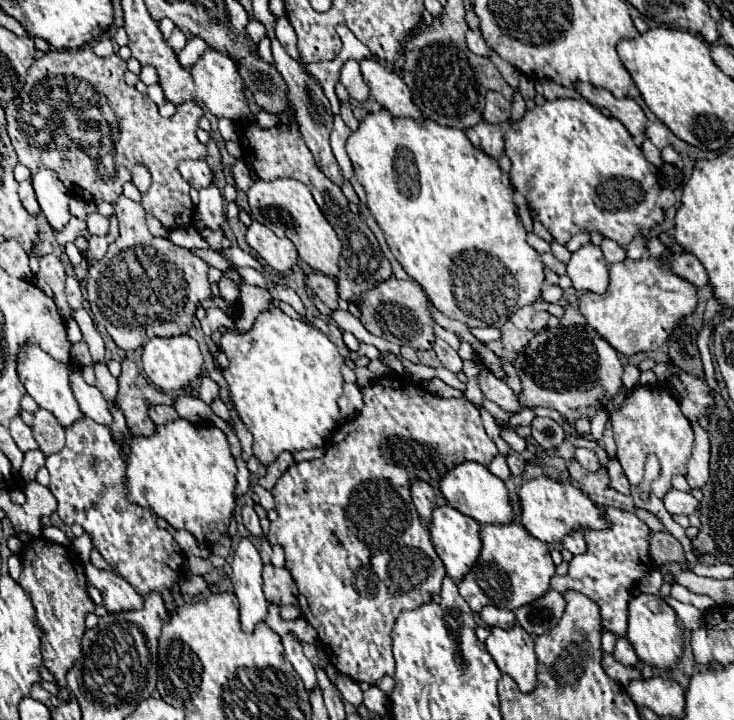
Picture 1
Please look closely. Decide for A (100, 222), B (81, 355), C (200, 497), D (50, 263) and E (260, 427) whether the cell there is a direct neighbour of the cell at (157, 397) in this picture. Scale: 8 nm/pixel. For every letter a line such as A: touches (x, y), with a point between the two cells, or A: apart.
A: apart
B: apart
C: touches (127, 422)
D: apart
E: apart

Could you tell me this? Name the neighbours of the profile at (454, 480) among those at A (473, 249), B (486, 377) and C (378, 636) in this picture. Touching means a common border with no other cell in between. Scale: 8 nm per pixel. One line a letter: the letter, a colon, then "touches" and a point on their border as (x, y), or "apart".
A: apart
B: apart
C: touches (456, 465)

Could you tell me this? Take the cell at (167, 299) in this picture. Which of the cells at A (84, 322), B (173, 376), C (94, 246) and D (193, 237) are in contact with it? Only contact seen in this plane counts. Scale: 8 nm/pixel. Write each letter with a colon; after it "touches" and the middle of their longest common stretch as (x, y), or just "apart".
A: touches (91, 317)
B: touches (164, 336)
C: touches (100, 257)
D: touches (177, 244)

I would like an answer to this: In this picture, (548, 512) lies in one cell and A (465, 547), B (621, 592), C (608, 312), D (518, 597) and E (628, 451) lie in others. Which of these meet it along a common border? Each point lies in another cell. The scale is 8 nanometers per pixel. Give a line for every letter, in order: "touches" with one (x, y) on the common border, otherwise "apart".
A: apart
B: touches (598, 528)
C: apart
D: touches (532, 535)
E: apart

